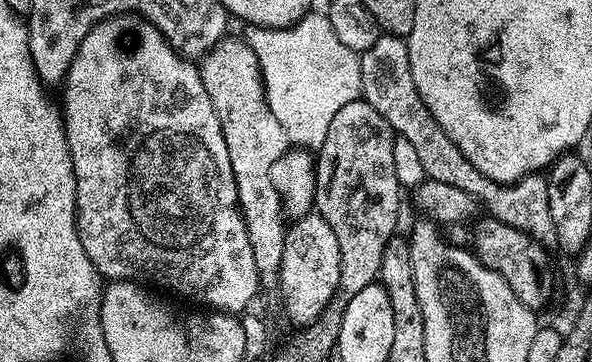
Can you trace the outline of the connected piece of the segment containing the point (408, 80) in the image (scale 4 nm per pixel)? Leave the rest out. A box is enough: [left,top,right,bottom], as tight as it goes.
[361,32,553,239]

